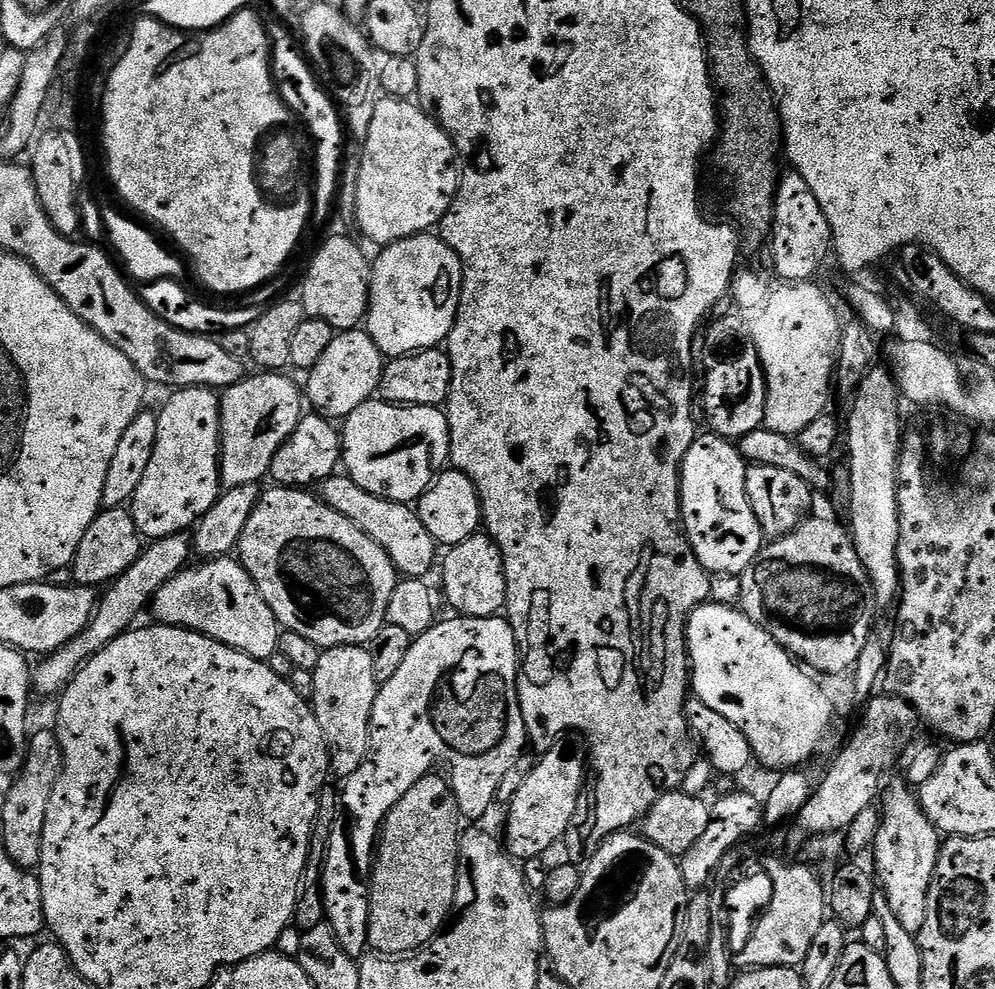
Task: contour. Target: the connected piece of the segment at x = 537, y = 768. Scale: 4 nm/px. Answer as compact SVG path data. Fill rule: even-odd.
M552 750L541 756L544 757L533 763L530 774L526 774L526 782L522 782L518 794L514 794L506 806L508 821L504 824L502 840L508 855L520 862L544 856L555 844L563 841L586 784L585 761L583 764L576 756L555 756Z

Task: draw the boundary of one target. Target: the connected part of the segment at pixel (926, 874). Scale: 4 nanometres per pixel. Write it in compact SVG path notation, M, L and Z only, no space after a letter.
M904 782L892 784L889 788L887 785L883 789L882 804L884 800L884 808L882 807L880 812L880 825L876 831L874 841L874 849L876 848L876 868L874 867L874 872L878 877L878 884L882 889L882 894L887 898L890 910L894 910L898 922L902 922L902 926L906 926L908 932L916 934L919 933L920 927L926 922L928 891L938 862L942 836L932 825L930 818L926 818L926 814L920 809L917 793L908 791L912 790Z

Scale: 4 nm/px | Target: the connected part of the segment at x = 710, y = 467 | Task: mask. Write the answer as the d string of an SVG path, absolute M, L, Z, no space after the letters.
M715 434L697 435L680 462L680 518L688 544L712 576L740 577L757 560L766 543L764 531L750 510L746 494L746 463L733 441Z

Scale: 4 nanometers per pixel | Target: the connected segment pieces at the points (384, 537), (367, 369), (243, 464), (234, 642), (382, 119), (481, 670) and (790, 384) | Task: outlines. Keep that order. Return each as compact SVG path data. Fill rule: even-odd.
M333 474L319 481L318 495L324 503L338 510L338 514L350 518L366 535L374 538L374 542L378 542L378 546L386 550L390 562L401 577L424 578L435 564L437 567L437 542L430 530L422 526L422 518L416 513L415 507L366 494L366 490L362 490L362 486L354 483L347 474Z
M340 330L313 368L307 369L306 400L317 413L329 418L349 416L379 393L386 357L366 330Z
M263 370L245 375L234 386L223 389L220 397L220 482L225 489L247 484L260 484L271 473L274 454L294 434L300 417L305 415L306 400L302 395L302 388L288 377L288 374L265 372Z
M208 558L200 565L189 566L179 572L162 590L154 594L150 605L152 620L158 624L168 624L172 628L188 628L191 632L201 632L202 635L210 637L211 640L222 642L231 648L237 648L245 652L255 660L267 662L280 646L280 624L274 618L274 610L266 606L266 598L258 590L258 586L250 578L248 571L240 565L236 558Z
M382 98L374 106L374 119L370 121L370 134L362 142L364 152L359 153L358 194L354 223L360 232L375 246L387 246L411 236L428 234L439 225L440 219L450 210L452 200L460 188L461 165L456 165L456 145L440 126L435 115L421 108L411 99Z
M500 614L486 618L457 615L452 619L456 620L441 619L430 630L415 637L410 654L406 654L394 678L379 685L372 711L368 753L362 766L343 781L344 792L342 788L338 796L342 814L337 815L332 826L322 869L324 915L346 954L354 958L363 957L369 947L369 880L372 879L381 825L391 808L419 779L431 773L436 768L435 764L445 764L456 775L451 777L450 783L462 802L463 815L467 819L469 816L472 820L480 820L491 810L492 804L497 803L496 795L498 786L502 786L502 778L506 778L510 766L525 755L529 743L520 705L518 645L511 624Z
M813 281L784 282L769 291L764 306L751 318L748 335L758 350L767 378L767 404L763 425L774 433L796 436L826 411L831 393L837 354L840 350L840 320L827 294Z

